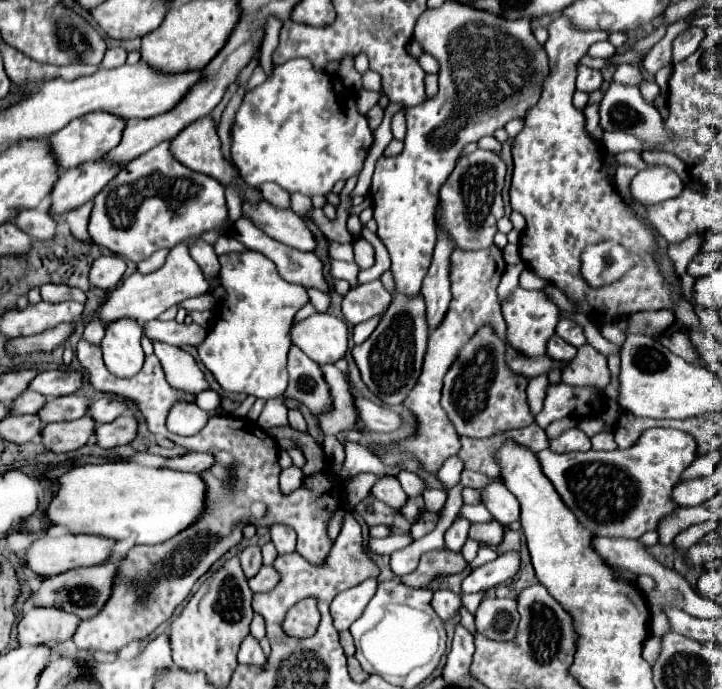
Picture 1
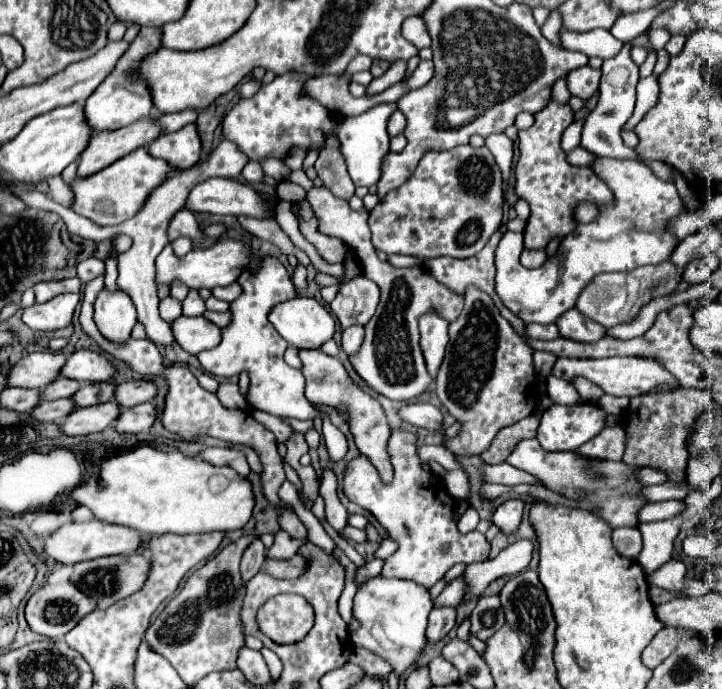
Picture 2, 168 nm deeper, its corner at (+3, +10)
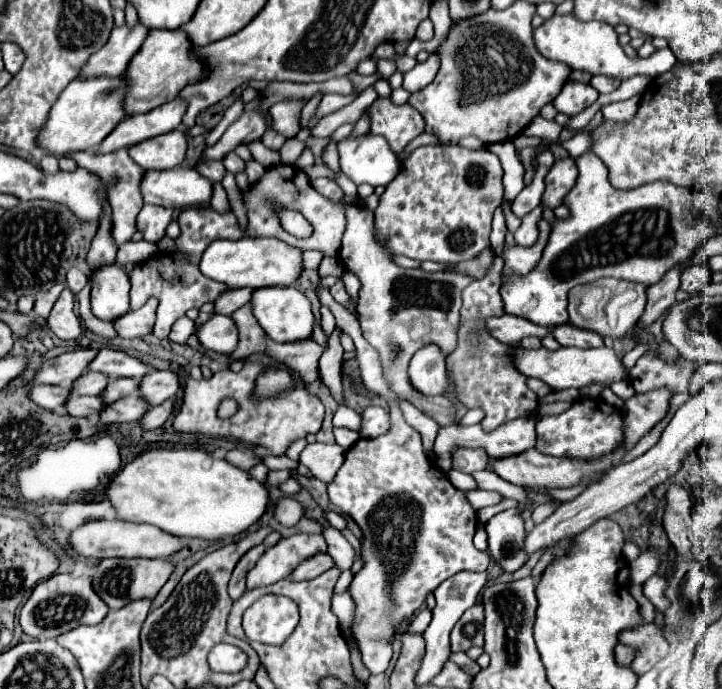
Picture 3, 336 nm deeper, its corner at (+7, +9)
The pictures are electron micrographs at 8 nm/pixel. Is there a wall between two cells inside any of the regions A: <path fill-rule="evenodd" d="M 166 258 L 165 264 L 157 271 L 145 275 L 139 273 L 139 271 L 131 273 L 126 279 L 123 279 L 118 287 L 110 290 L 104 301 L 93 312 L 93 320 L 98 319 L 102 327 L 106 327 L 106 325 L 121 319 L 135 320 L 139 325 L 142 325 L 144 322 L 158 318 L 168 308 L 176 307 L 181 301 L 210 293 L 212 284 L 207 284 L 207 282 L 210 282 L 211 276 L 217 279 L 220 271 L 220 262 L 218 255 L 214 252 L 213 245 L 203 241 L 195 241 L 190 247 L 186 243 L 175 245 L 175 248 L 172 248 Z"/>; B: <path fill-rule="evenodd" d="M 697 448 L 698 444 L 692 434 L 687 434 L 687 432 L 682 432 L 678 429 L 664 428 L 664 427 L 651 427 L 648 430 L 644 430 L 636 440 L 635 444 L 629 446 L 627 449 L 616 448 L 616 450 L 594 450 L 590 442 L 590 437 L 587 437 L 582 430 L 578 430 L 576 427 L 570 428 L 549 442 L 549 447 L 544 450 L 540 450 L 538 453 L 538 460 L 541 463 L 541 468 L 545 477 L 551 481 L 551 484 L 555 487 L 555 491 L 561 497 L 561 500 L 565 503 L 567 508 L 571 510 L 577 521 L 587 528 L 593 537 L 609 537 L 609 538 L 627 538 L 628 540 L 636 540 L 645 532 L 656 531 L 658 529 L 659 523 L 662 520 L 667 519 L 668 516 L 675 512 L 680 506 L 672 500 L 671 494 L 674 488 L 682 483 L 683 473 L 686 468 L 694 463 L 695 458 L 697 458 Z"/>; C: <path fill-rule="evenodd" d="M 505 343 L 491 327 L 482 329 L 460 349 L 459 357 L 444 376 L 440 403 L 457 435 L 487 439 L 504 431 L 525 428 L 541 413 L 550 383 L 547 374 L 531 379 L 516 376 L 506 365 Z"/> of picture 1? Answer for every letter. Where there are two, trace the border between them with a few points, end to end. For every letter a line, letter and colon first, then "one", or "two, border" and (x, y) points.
A: two, border (188, 247), (190, 257), (209, 278)
B: two, border (547, 447), (559, 452), (577, 452), (591, 449)
C: two, border (528, 379), (525, 388), (525, 399), (530, 412), (534, 416)

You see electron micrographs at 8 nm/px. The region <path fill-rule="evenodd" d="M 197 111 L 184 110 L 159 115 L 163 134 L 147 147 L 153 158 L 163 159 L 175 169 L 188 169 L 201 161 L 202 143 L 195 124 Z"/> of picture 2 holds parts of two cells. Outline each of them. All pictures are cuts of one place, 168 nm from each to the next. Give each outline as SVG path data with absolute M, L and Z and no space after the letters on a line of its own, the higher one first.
M194 109L184 110L177 113L163 113L159 115L163 133L176 132L188 124L193 124L197 119L197 111Z
M195 123L176 132L163 133L147 147L153 158L163 159L175 169L188 169L201 161L202 143Z

